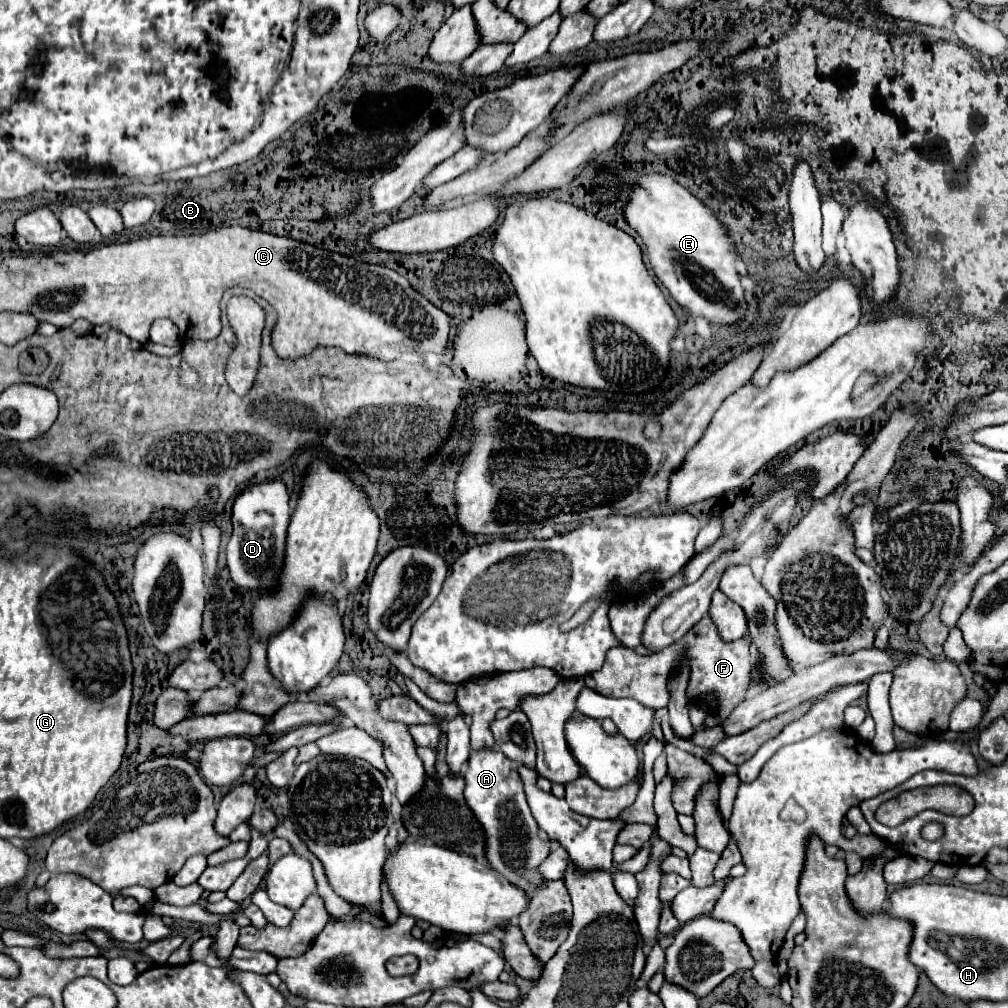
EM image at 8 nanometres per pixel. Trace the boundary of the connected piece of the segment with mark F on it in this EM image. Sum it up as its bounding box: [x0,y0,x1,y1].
[584,616,752,720]

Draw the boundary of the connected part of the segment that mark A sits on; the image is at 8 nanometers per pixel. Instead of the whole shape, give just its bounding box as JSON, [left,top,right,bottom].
[462,748,550,896]

